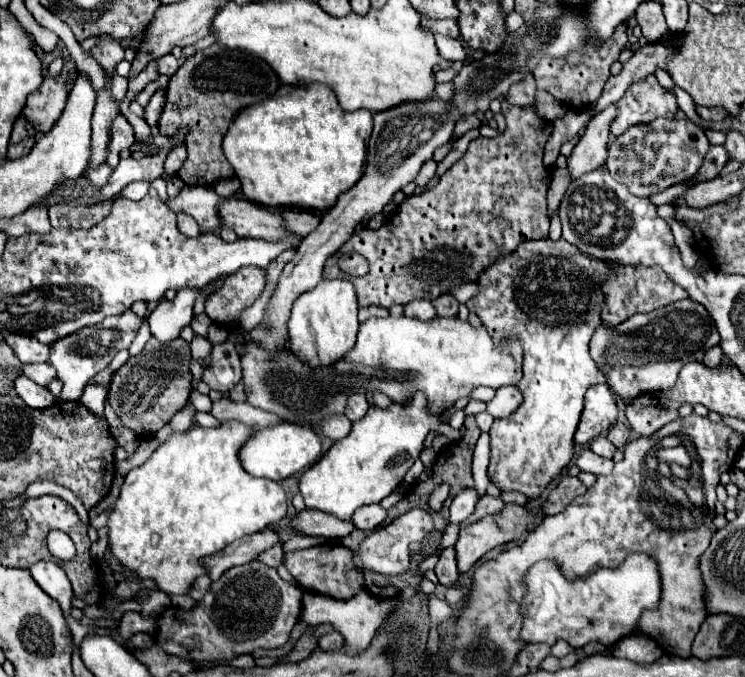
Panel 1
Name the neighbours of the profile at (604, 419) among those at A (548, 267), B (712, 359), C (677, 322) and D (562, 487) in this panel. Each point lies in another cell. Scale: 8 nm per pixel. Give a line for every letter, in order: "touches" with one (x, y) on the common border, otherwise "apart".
A: touches (582, 408)
B: apart
C: touches (611, 390)
D: apart

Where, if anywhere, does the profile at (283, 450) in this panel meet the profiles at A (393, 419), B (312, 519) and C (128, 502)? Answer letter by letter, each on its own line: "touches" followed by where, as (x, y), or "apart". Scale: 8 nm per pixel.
A: touches (311, 465)
B: apart
C: touches (245, 468)

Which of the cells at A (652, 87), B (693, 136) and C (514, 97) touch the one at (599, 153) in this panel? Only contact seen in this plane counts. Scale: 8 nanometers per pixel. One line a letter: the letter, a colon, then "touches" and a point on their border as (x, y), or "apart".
A: touches (612, 120)
B: touches (607, 150)
C: apart

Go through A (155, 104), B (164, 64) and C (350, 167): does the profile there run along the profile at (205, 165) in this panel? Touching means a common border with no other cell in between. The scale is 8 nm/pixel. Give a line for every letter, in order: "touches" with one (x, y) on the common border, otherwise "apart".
A: touches (161, 109)
B: touches (176, 71)
C: touches (229, 126)

